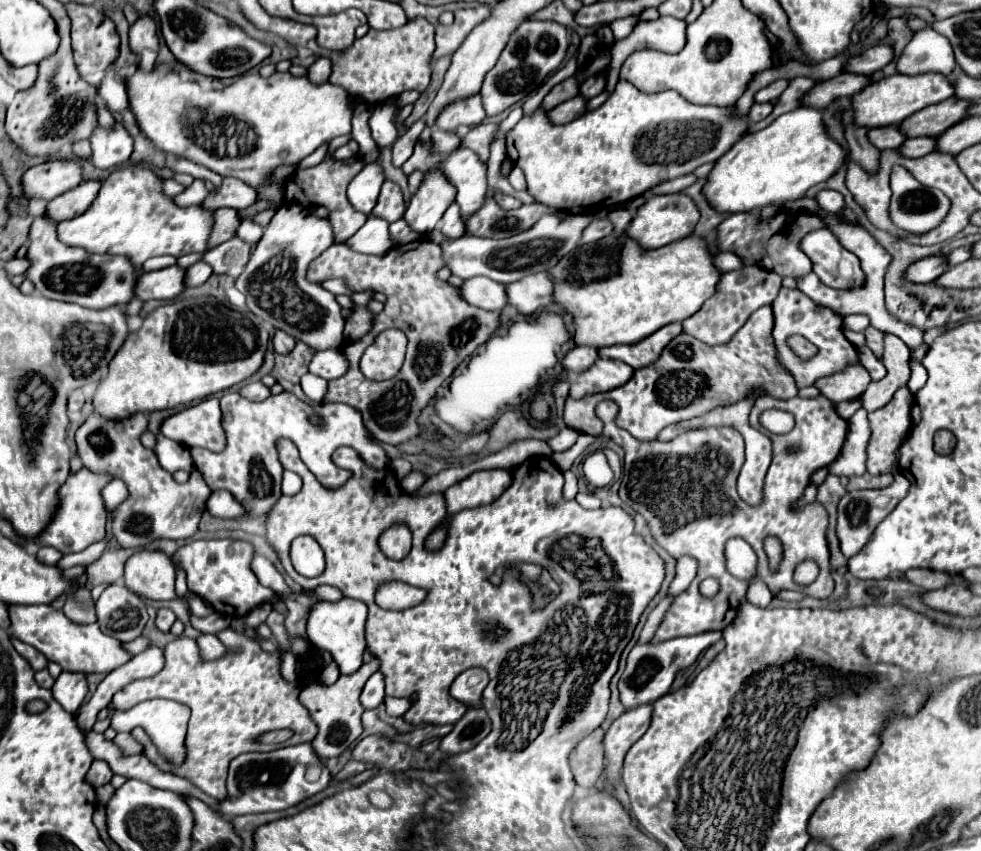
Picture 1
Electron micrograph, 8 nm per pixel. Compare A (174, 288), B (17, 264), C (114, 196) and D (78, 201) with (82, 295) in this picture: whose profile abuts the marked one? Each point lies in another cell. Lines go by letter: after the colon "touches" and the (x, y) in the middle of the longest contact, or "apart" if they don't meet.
A: touches (136, 284)
B: touches (30, 264)
C: touches (94, 252)
D: touches (50, 217)

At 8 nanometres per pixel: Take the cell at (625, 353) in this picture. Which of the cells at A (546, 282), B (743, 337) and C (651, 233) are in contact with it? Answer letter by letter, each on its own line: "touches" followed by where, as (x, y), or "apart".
A: apart
B: touches (659, 354)
C: apart

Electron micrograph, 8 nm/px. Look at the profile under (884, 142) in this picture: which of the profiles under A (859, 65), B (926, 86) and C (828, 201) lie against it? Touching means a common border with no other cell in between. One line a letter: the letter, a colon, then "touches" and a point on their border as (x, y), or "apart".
A: apart
B: touches (884, 125)
C: apart

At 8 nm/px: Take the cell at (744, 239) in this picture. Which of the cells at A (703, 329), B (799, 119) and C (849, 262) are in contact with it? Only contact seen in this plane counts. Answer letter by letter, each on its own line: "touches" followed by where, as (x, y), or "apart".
A: touches (769, 269)
B: touches (743, 212)
C: touches (803, 251)

